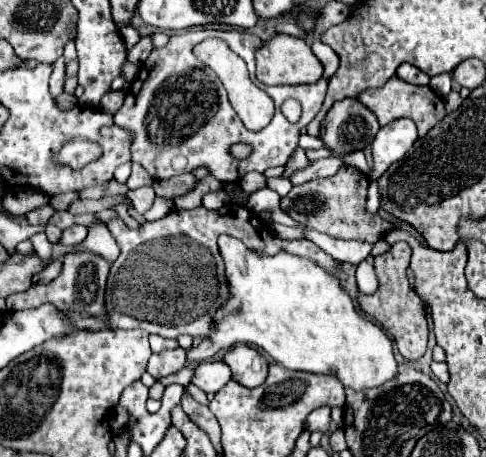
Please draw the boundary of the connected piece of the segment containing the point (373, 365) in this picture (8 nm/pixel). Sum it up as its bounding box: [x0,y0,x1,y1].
[187,235,397,391]

